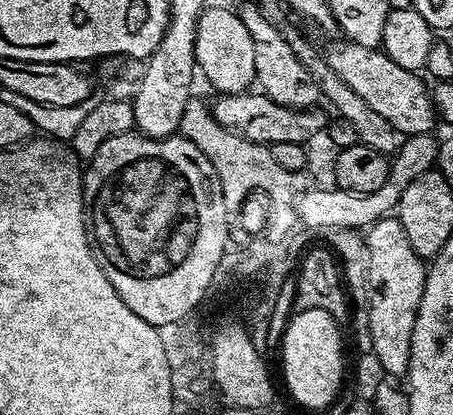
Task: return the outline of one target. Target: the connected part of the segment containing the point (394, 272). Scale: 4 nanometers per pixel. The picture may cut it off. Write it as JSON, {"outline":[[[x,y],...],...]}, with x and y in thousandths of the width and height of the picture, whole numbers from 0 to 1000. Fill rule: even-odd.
{"outline":[[[861,516],[830,530],[804,561],[804,571],[806,590],[815,605],[810,622],[810,766],[819,786],[823,855],[839,894],[852,908],[892,908],[903,892],[907,805],[916,795],[916,766],[925,757],[925,728],[934,718],[943,636],[925,612],[916,612],[916,602],[907,602],[907,583],[898,583],[898,561],[892,559],[874,518]]]}

